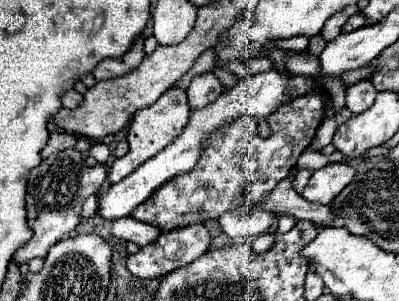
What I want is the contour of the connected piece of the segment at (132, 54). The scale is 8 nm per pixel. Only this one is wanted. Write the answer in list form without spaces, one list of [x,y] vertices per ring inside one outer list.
[[[139,36],[133,46],[119,58],[107,58],[107,60],[101,60],[95,70],[93,70],[93,76],[97,80],[109,80],[109,78],[117,78],[117,76],[123,76],[131,70],[135,70],[139,66],[139,62],[143,60],[145,52],[143,52],[143,42],[145,42],[145,36]]]

